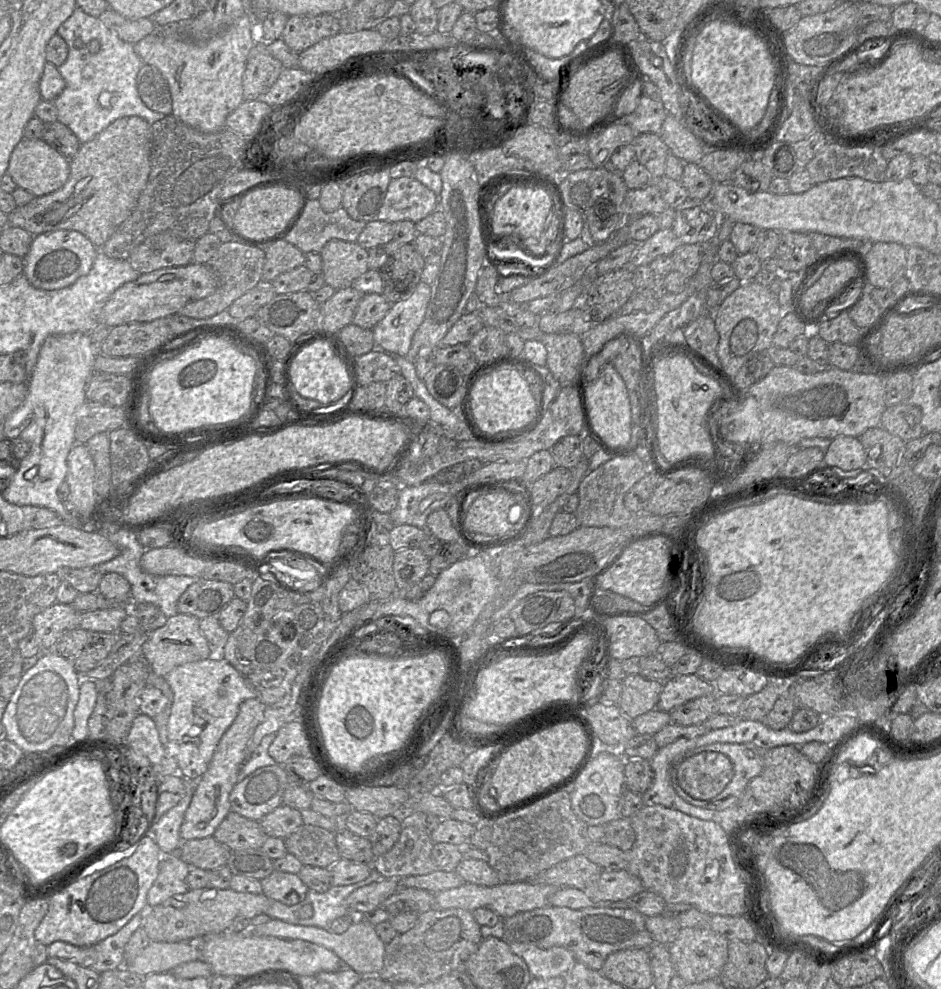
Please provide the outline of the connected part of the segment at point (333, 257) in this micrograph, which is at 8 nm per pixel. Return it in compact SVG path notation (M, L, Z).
M330 240L320 251L320 256L325 284L335 290L350 287L354 280L368 271L368 250L362 248L357 242Z

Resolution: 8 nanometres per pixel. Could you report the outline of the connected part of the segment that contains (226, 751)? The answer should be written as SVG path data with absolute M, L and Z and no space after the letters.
M257 697L244 701L238 714L221 737L205 774L195 782L195 791L180 828L182 841L211 837L231 812L229 796L239 781L239 773L245 761L245 749L256 727L263 721L265 705Z

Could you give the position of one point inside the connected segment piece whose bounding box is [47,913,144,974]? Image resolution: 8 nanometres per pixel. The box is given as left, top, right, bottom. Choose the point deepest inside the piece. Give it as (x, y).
(109, 954)

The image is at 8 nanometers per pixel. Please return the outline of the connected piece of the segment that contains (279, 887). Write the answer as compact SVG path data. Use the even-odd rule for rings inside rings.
M274 871L261 880L262 893L270 900L295 905L305 900L309 888L298 874Z

